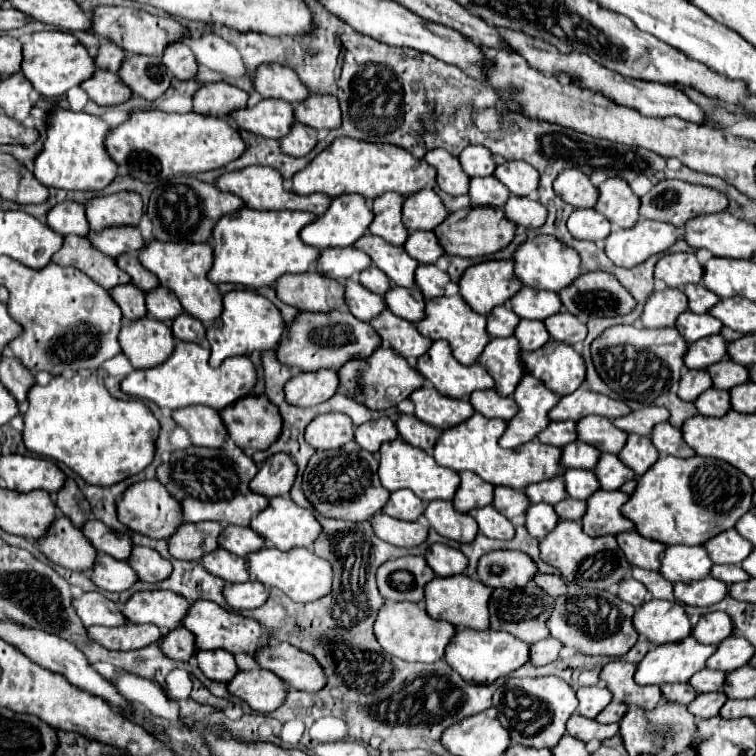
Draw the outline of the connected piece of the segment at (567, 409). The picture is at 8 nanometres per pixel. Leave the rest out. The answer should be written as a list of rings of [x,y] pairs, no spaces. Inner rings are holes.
[[[579,388],[569,396],[563,396],[559,404],[549,412],[551,420],[573,420],[585,418],[589,414],[599,414],[609,420],[615,420],[619,416],[631,414],[631,408],[615,398],[609,398],[605,394],[591,392],[587,388]]]

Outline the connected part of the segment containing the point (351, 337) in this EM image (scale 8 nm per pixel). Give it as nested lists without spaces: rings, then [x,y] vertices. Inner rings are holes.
[[[349,310],[333,312],[299,312],[295,324],[287,330],[285,338],[279,344],[279,360],[301,372],[311,372],[319,368],[339,368],[349,358],[369,358],[373,350],[381,346],[379,334],[371,324],[357,320]]]

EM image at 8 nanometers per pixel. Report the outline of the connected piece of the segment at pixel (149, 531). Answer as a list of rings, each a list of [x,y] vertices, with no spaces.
[[[143,480],[143,482],[129,486],[127,492],[123,494],[121,502],[117,504],[117,512],[119,512],[119,520],[127,528],[131,528],[139,534],[145,534],[149,538],[167,540],[183,524],[183,512],[181,512],[179,502],[175,502],[175,498],[171,498],[171,494],[167,494],[167,488],[161,486],[159,480]]]

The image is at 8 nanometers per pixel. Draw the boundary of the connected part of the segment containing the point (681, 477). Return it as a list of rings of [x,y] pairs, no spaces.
[[[661,456],[657,464],[653,464],[653,468],[639,480],[637,490],[623,506],[623,514],[635,522],[635,530],[645,538],[653,538],[667,546],[673,544],[703,546],[713,536],[733,528],[737,520],[751,508],[753,508],[753,482],[735,466],[717,458],[703,458],[703,456],[693,456],[693,458]]]

